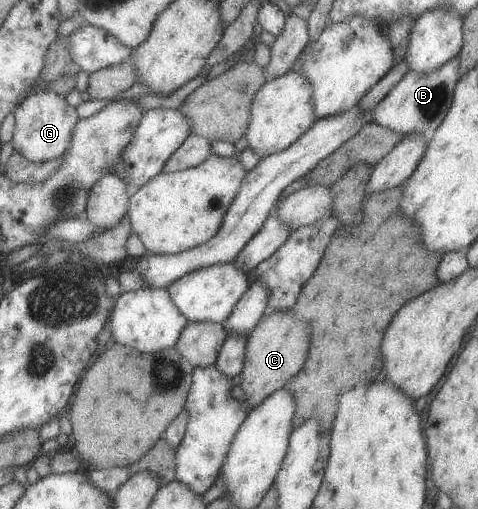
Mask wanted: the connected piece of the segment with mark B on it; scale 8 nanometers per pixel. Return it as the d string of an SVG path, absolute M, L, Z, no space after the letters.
M455 56L427 73L407 70L399 83L372 109L372 121L402 135L422 133L429 141L451 107L454 87L460 77L459 62L459 56Z

